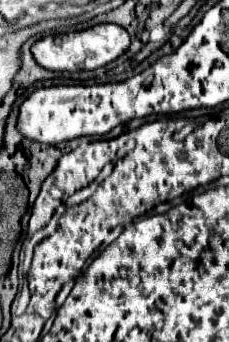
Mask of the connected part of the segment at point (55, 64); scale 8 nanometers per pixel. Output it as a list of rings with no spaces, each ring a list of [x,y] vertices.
[[[105,23],[105,25],[95,25],[85,31],[75,31],[75,33],[63,33],[63,35],[49,35],[39,39],[33,47],[31,53],[35,61],[51,71],[83,71],[83,69],[97,69],[103,67],[111,61],[115,61],[119,55],[123,55],[131,41],[129,33],[121,25]]]

